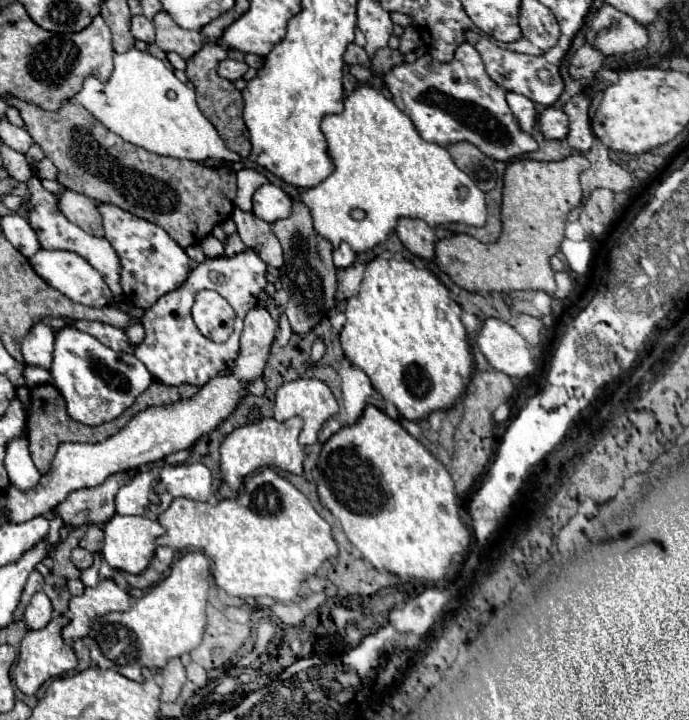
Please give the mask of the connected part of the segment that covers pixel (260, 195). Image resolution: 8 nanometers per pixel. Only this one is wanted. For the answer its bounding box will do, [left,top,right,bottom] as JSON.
[254,182,292,224]

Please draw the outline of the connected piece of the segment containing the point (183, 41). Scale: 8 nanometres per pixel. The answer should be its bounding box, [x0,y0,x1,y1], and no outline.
[152,12,206,60]

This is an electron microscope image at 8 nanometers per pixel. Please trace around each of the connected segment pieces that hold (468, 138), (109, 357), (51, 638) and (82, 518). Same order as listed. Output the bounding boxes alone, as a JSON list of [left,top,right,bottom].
[[384,42,538,162],[50,324,152,426],[12,614,78,696],[50,472,130,526]]

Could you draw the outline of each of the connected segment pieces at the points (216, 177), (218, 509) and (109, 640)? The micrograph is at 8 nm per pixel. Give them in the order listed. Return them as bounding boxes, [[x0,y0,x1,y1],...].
[[6,96,236,248],[156,468,338,602],[90,552,210,682]]

